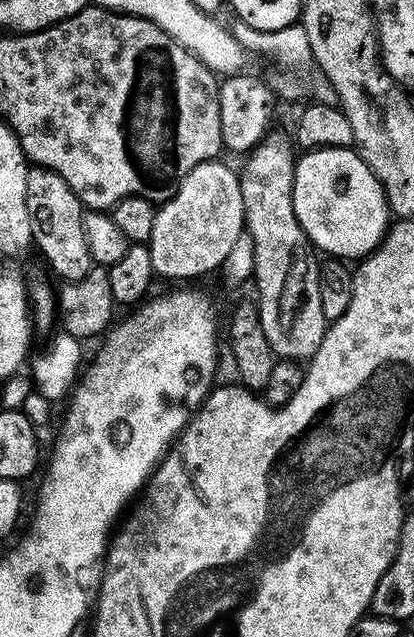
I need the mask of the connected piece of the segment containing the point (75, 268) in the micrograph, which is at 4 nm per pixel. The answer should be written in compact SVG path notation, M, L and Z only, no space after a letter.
M29 167L26 206L30 214L35 251L40 251L48 259L53 274L61 276L64 282L86 278L86 274L94 267L90 258L90 246L86 244L86 230L82 228L86 209L74 190L66 186L66 178L49 168Z

